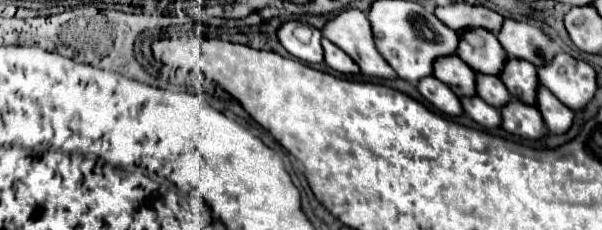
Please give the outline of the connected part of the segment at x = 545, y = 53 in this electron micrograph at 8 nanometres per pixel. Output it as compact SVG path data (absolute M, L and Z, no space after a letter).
M504 19L502 29L498 31L498 41L506 49L508 57L526 59L530 63L544 65L548 63L556 53L552 49L552 41L548 35L544 35L538 27L520 23L514 19Z

